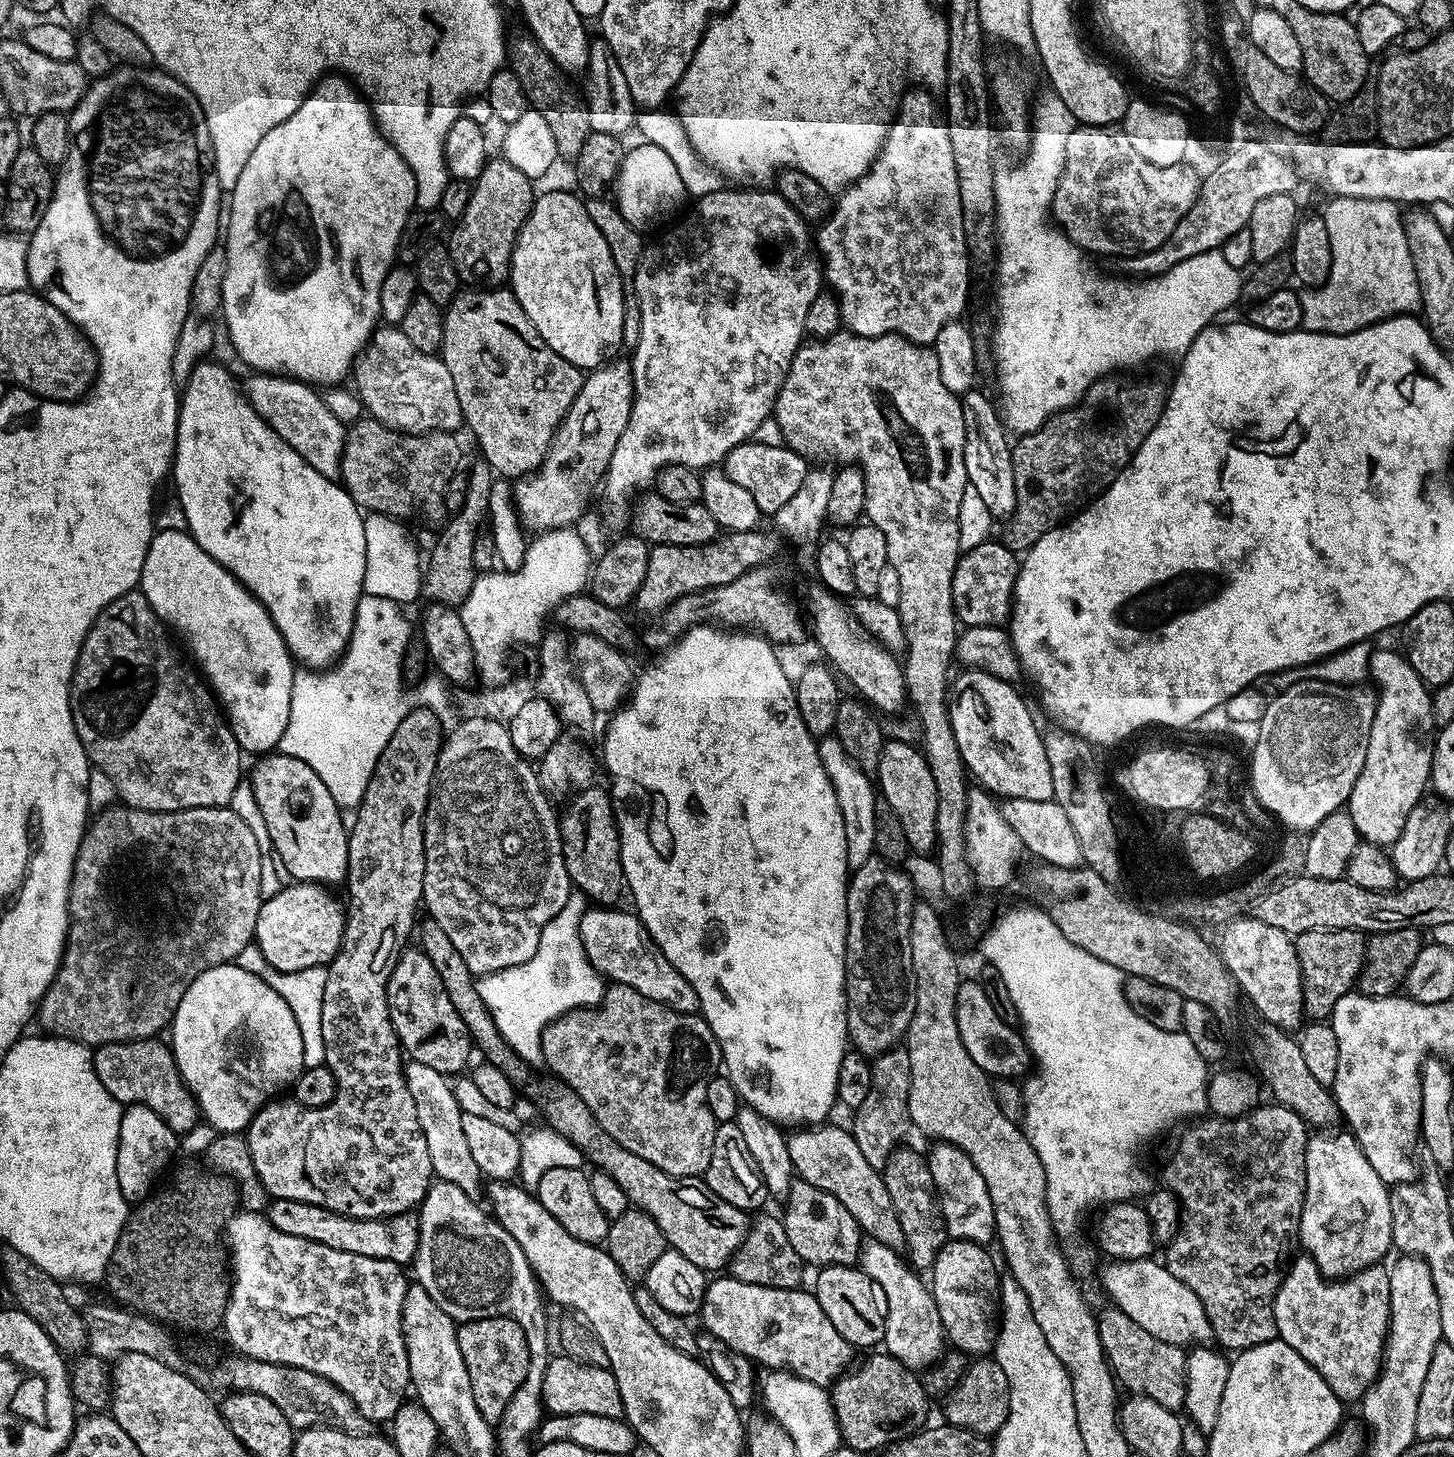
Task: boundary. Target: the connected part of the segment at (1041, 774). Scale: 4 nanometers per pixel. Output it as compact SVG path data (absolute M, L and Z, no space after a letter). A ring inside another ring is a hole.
M964 670L960 677L950 684L948 713L952 723L952 733L958 742L958 750L964 759L964 767L989 793L1000 798L1034 798L1034 802L1046 802L1054 794L1054 778L1050 776L1050 762L1046 756L1046 746L1041 729L1036 729L1036 720L1028 709L1026 701L1020 697L1015 683L998 678L983 670Z

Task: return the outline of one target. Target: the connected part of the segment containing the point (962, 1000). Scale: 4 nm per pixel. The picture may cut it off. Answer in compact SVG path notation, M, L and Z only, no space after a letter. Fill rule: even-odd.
M961 979L958 998L954 1002L954 1014L958 1018L958 1034L962 1034L962 1046L966 1046L966 1054L978 1062L988 1077L1016 1080L1029 1075L1034 1061L1032 1051L1028 1049L1028 1041L1017 1029L1016 1032L1012 1029L1013 1025L1009 1021L998 1018L986 990L975 979Z

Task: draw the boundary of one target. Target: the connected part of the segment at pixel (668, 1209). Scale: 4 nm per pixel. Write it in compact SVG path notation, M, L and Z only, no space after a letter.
M540 1080L536 1085L532 1084L528 1088L529 1094L540 1102L544 1116L548 1119L545 1120L547 1125L555 1129L560 1136L565 1136L574 1147L579 1148L584 1153L589 1165L596 1164L592 1166L601 1172L610 1174L610 1178L614 1178L614 1182L618 1182L618 1186L622 1186L622 1194L626 1194L631 1207L640 1208L646 1214L650 1214L650 1218L654 1218L654 1222L658 1222L658 1230L662 1230L662 1234L667 1238L671 1251L690 1258L690 1262L694 1262L694 1266L704 1269L708 1274L716 1274L727 1269L732 1257L743 1246L743 1242L748 1236L749 1213L738 1206L730 1206L730 1202L718 1198L718 1194L714 1194L714 1190L710 1190L708 1181L701 1177L671 1176L658 1170L658 1166L654 1166L654 1162L646 1162L646 1158L638 1158L638 1154L630 1154L630 1150L626 1150L618 1142L614 1142L614 1138L610 1138L610 1134L606 1134L606 1130L602 1130L602 1126L596 1121L594 1114L590 1114L590 1106L586 1106L586 1102L582 1102L582 1098L578 1098L578 1094L573 1088L561 1084L554 1086L546 1080Z

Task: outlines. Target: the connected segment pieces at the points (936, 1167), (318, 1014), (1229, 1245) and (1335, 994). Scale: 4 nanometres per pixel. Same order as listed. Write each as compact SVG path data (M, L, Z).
M936 1142L926 1159L930 1166L932 1181L936 1187L936 1199L944 1215L944 1229L953 1240L969 1240L988 1246L996 1240L994 1206L990 1202L990 1190L986 1190L986 1178L978 1172L978 1166L970 1162L968 1155L958 1146Z
M255 944L244 947L237 954L234 962L240 969L249 970L250 973L262 977L271 988L282 994L282 998L286 998L286 1004L293 1011L294 1018L298 1021L298 1030L302 1033L304 1067L313 1069L314 1066L324 1064L326 1046L322 1042L322 994L326 990L327 967L320 965L307 967L306 970L276 972L272 966L264 961L260 948Z
M1269 1102L1268 1105L1257 1107L1246 1116L1234 1116L1231 1119L1221 1118L1211 1114L1203 1118L1196 1118L1191 1121L1192 1124L1180 1136L1180 1149L1172 1156L1172 1161L1164 1168L1163 1185L1171 1189L1181 1202L1181 1220L1175 1238L1171 1244L1167 1245L1168 1260L1166 1267L1174 1278L1178 1278L1204 1304L1204 1313L1208 1316L1208 1323L1211 1331L1216 1332L1216 1336L1225 1344L1225 1349L1243 1350L1261 1344L1267 1340L1277 1339L1276 1319L1272 1317L1272 1302L1276 1298L1276 1289L1280 1287L1282 1279L1282 1268L1280 1272L1280 1263L1296 1244L1300 1233L1300 1216L1304 1208L1304 1191L1306 1190L1306 1150L1308 1149L1308 1138L1310 1135L1309 1125L1300 1117L1297 1112L1290 1110L1285 1104Z
M1319 928L1306 930L1301 936L1295 937L1295 941L1302 970L1304 1015L1312 1022L1327 1021L1338 998L1357 987L1364 965L1365 933L1354 928Z

